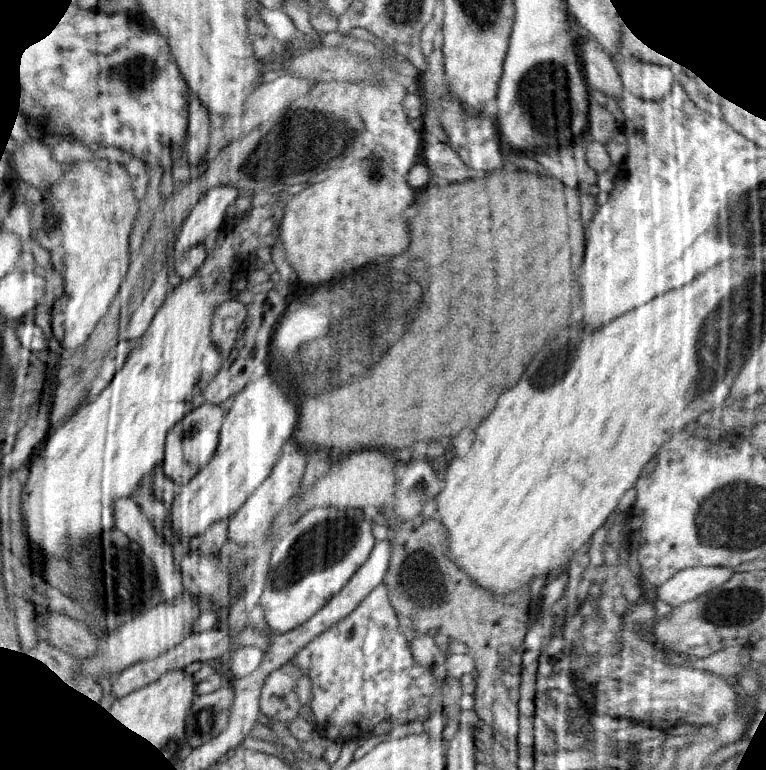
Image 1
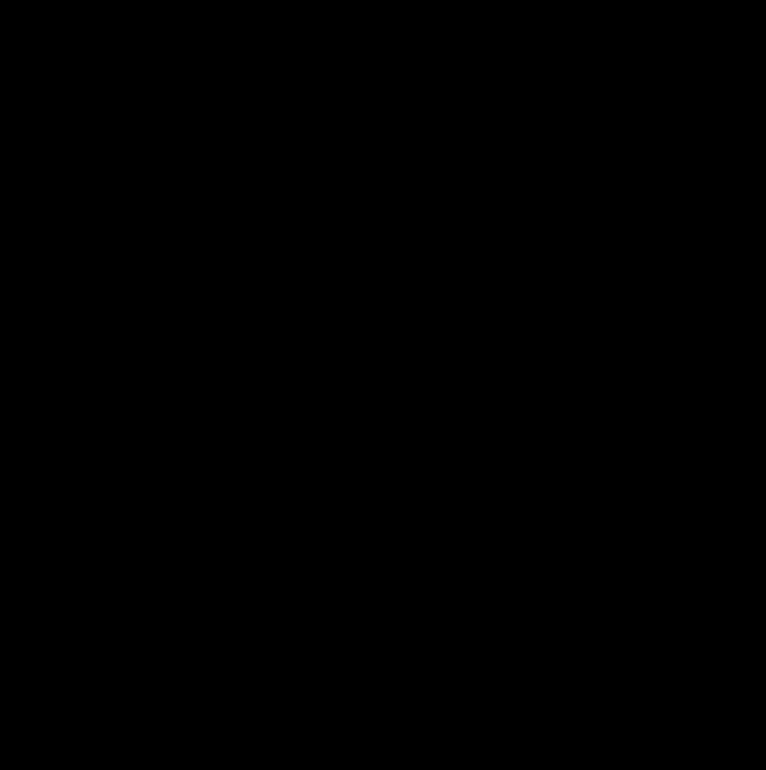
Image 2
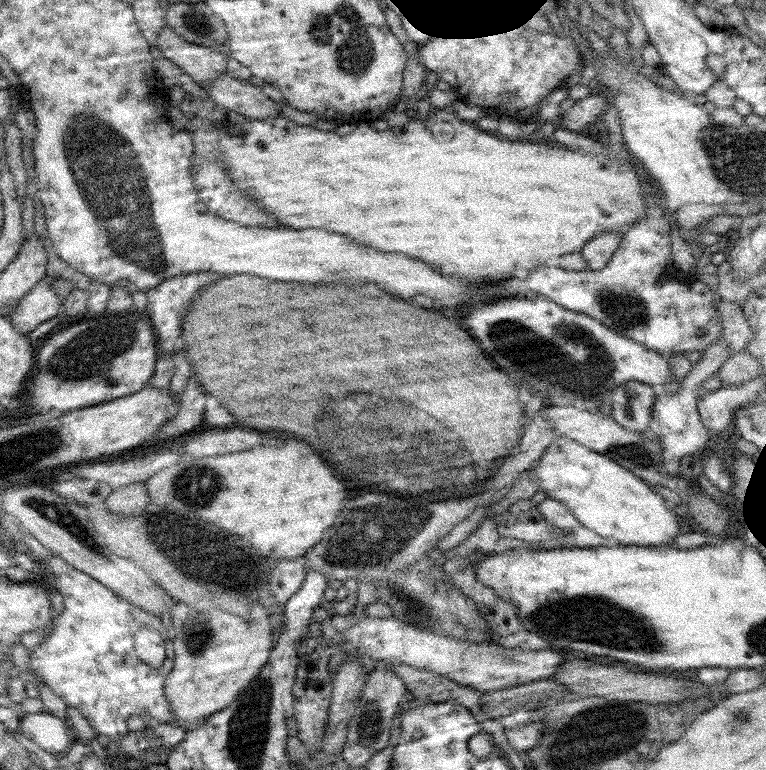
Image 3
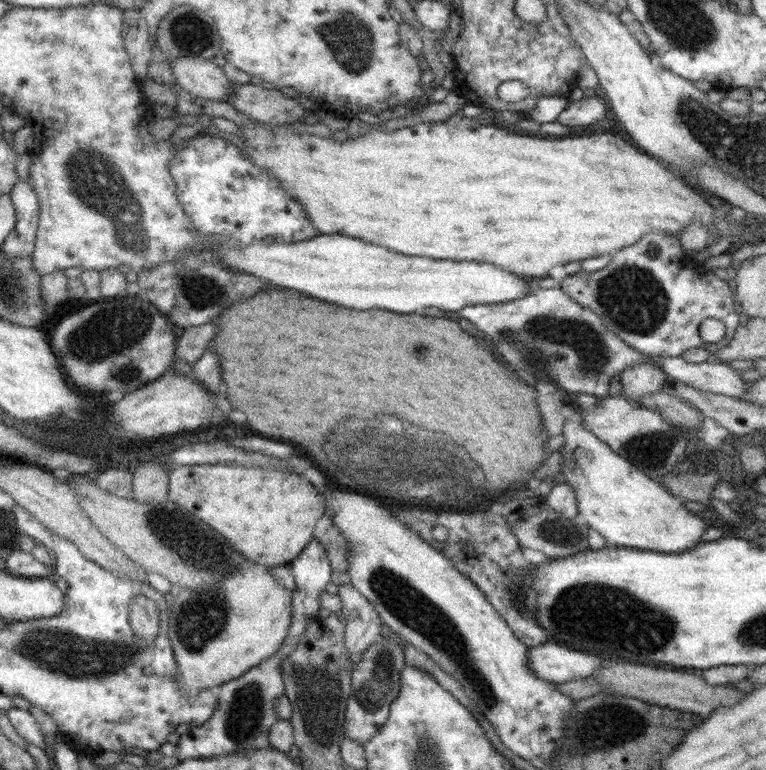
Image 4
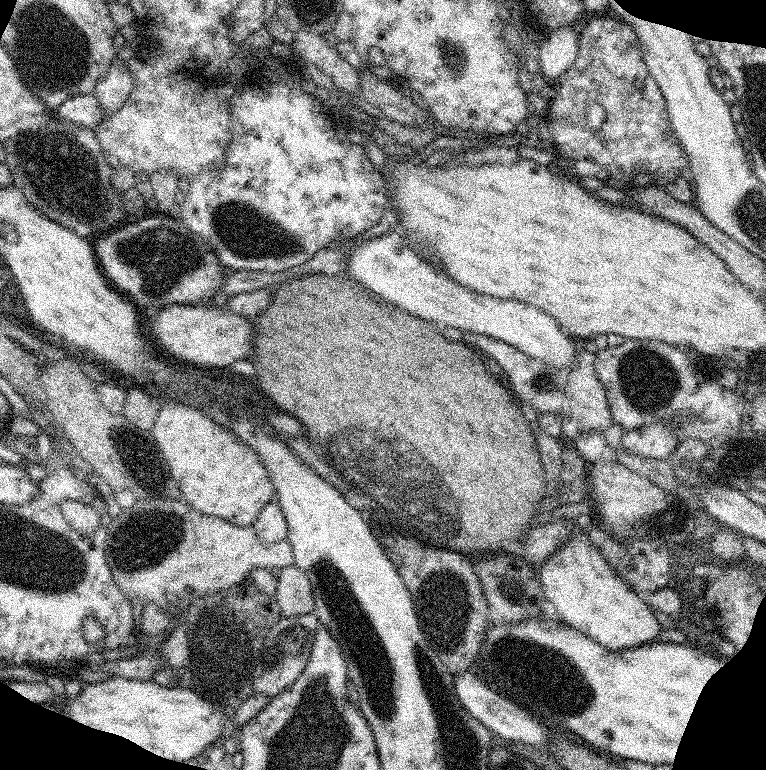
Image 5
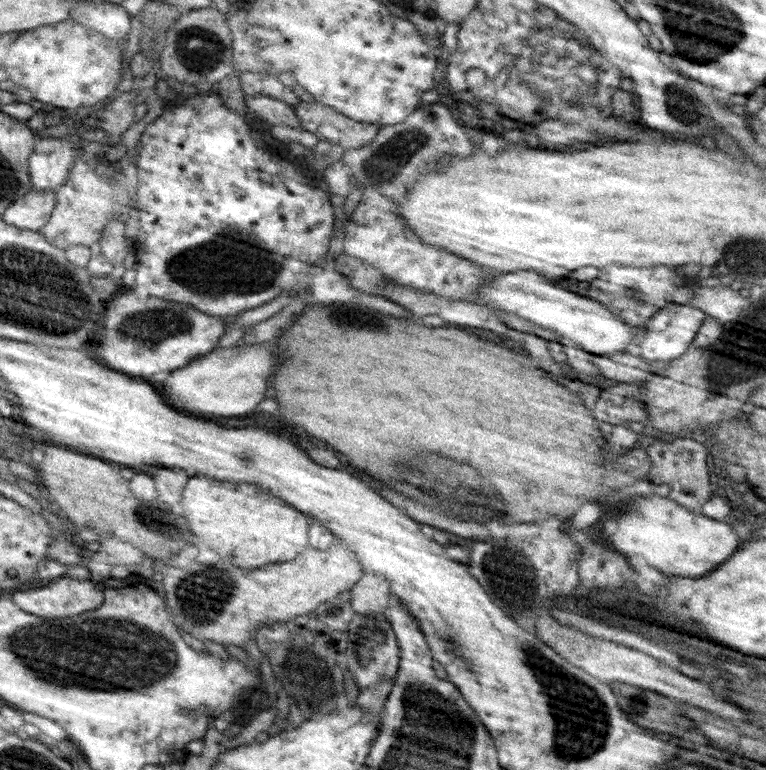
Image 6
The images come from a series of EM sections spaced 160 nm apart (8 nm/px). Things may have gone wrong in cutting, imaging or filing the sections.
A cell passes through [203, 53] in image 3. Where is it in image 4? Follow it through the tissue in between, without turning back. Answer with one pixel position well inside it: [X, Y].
[201, 77]

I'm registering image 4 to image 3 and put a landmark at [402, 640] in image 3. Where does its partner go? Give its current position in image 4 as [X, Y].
[396, 638]

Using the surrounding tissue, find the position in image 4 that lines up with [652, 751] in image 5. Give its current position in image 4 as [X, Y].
[753, 648]

